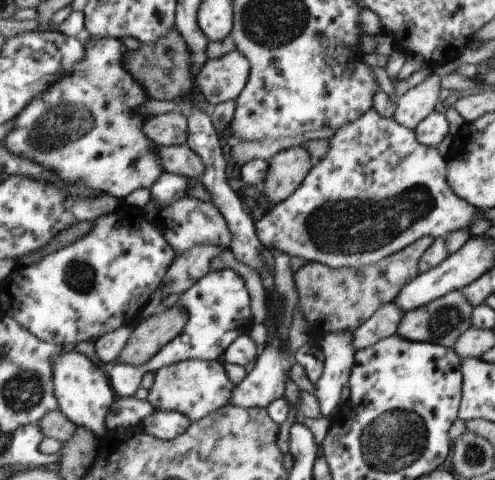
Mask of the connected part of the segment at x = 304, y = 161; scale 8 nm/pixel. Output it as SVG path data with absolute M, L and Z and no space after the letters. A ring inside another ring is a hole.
M305 145L280 151L267 161L268 174L261 188L272 207L294 194L312 170L314 163Z

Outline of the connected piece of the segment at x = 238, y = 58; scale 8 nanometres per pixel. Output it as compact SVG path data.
M234 49L220 58L208 59L193 84L213 107L240 96L249 82L251 71L248 56Z

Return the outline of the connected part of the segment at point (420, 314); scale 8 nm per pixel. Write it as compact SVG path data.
M456 290L432 300L426 306L408 310L400 320L395 334L412 342L432 342L454 348L454 343L463 332L472 327L470 316L474 306L462 296L462 290Z

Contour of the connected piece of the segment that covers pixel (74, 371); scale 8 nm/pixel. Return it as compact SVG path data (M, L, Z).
M74 350L62 352L60 356L54 358L53 363L56 367L53 379L56 383L59 409L66 415L66 418L72 420L78 427L88 428L95 436L98 432L107 432L106 418L116 400L108 373L102 371L100 366L92 362L85 354Z

